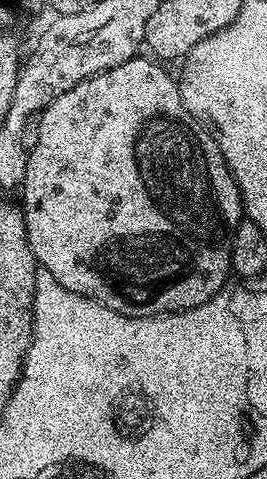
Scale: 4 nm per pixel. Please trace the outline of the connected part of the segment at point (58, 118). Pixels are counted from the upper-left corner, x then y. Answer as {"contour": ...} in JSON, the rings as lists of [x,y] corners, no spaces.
{"contour":[[[141,59],[128,60],[123,62],[123,66],[115,66],[79,82],[79,86],[67,90],[67,94],[59,94],[59,98],[52,100],[44,112],[40,113],[36,121],[37,141],[29,148],[29,161],[25,182],[19,192],[19,204],[25,213],[27,242],[38,265],[46,268],[51,278],[59,282],[59,286],[67,286],[67,290],[91,298],[124,316],[165,316],[168,312],[182,312],[195,306],[203,306],[203,302],[207,302],[212,296],[219,294],[221,288],[226,287],[228,280],[225,279],[231,276],[233,266],[233,235],[242,222],[243,209],[241,191],[225,164],[217,141],[213,139],[213,133],[189,113],[187,106],[183,106],[177,80],[161,69],[164,67],[156,59]]]}

